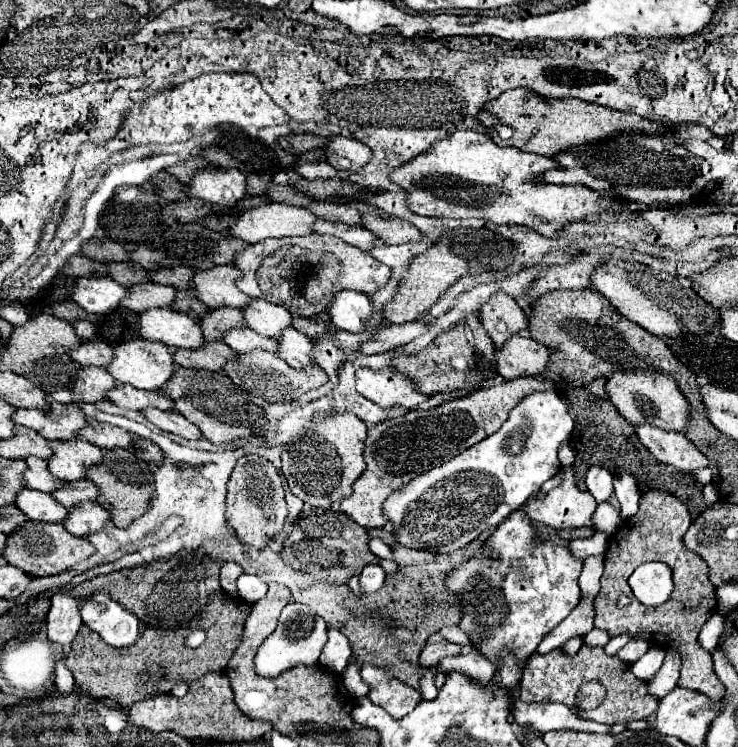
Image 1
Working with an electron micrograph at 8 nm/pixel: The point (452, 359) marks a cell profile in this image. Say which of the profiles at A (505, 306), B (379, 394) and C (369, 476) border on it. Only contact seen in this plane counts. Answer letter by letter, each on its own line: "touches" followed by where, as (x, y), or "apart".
A: touches (487, 332)
B: touches (412, 382)
C: touches (469, 393)

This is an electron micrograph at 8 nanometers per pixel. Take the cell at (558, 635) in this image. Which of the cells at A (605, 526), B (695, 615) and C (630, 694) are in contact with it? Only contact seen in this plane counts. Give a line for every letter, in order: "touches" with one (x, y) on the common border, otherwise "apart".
A: apart
B: touches (594, 612)
C: touches (548, 652)

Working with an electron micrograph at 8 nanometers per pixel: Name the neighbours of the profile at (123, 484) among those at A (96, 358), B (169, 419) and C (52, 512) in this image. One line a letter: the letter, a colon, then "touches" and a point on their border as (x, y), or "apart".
A: apart
B: apart
C: apart

